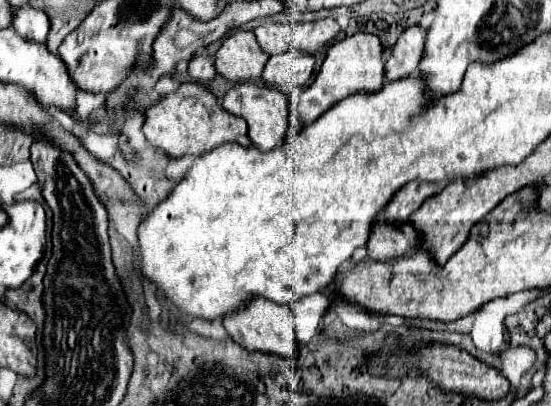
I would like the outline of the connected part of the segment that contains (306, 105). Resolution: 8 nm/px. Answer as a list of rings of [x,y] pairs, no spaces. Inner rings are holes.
[[[364,32],[348,36],[348,38],[332,44],[316,80],[312,82],[312,86],[304,90],[304,94],[298,98],[298,102],[293,103],[293,97],[288,96],[290,126],[294,126],[295,129],[297,120],[302,120],[306,124],[314,122],[330,106],[334,106],[336,102],[340,102],[342,98],[346,98],[350,94],[376,92],[386,82],[382,54],[384,54],[384,48],[382,48],[380,38],[374,34],[364,34]]]

